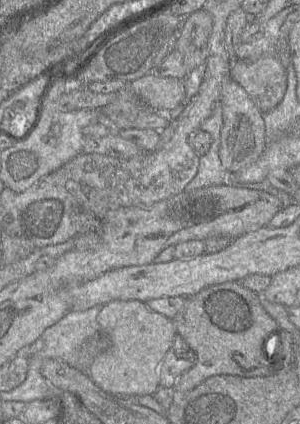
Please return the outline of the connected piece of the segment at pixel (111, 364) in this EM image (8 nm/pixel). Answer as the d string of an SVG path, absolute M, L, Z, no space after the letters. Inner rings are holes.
M115 300L105 304L98 314L100 332L110 339L110 346L98 354L88 369L88 376L112 396L153 395L159 388L159 366L177 335L173 320L148 308L139 300Z

